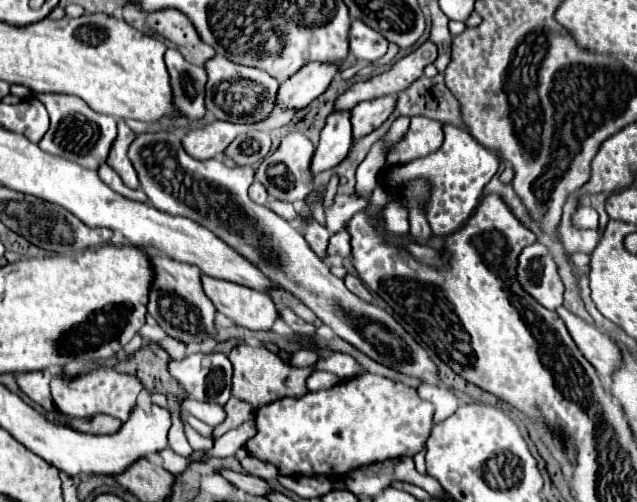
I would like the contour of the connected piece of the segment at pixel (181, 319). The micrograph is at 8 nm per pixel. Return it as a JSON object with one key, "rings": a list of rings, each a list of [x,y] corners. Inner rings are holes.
{"rings":[[[154,256],[156,282],[150,292],[148,314],[160,324],[160,328],[174,340],[184,344],[198,344],[214,336],[214,316],[216,308],[202,290],[202,272],[196,266],[186,266],[182,262]]]}

